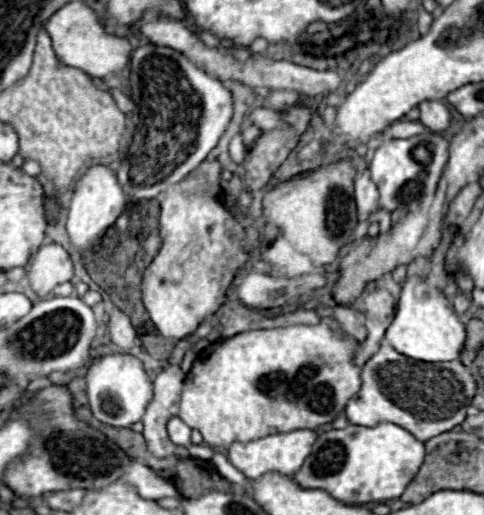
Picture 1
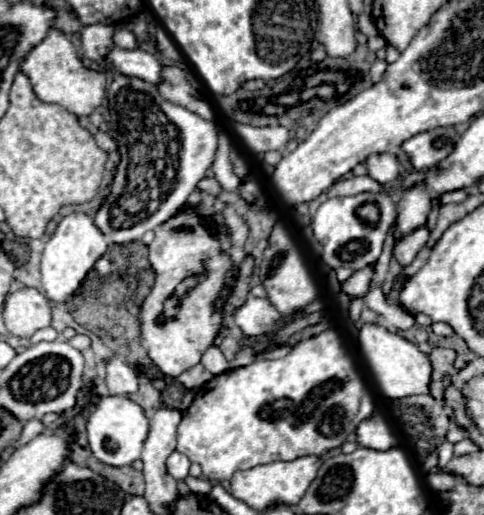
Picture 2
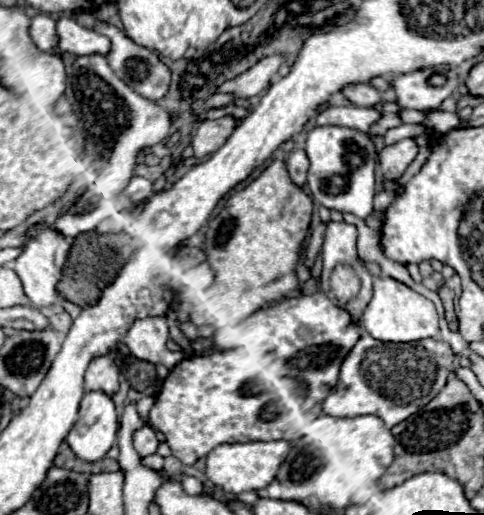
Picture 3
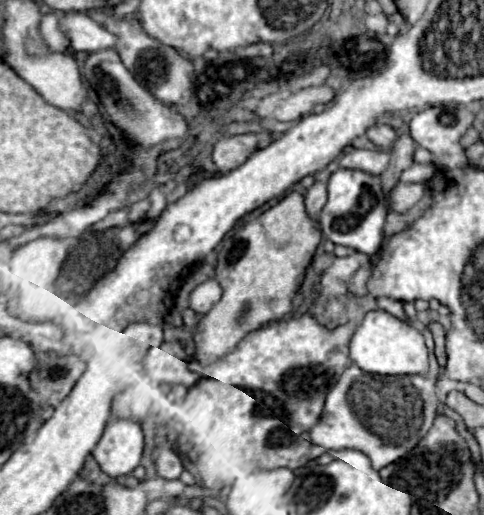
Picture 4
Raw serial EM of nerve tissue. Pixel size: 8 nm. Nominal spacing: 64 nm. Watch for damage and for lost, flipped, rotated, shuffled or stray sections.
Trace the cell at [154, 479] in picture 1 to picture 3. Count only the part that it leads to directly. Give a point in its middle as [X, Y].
[106, 490]

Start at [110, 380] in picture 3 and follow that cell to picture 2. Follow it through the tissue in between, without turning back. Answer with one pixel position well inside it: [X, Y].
[121, 380]

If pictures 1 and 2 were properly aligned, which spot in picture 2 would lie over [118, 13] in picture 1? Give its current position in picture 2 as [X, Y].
[94, 45]

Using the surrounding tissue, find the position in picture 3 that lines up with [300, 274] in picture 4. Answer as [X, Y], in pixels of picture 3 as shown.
[301, 245]

